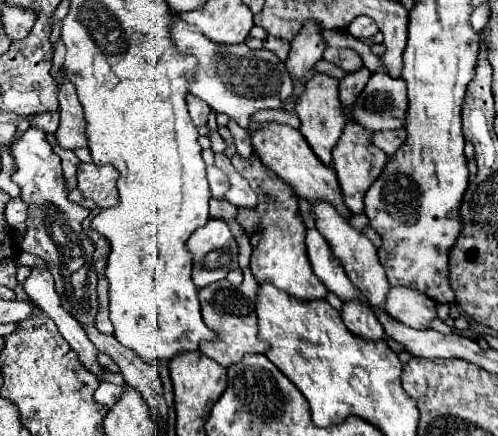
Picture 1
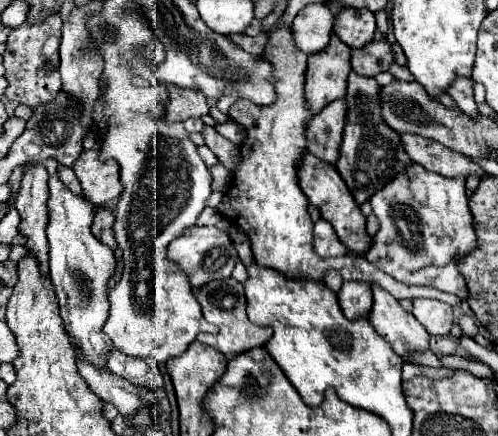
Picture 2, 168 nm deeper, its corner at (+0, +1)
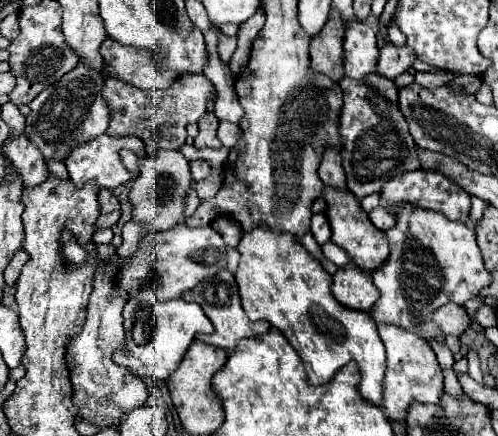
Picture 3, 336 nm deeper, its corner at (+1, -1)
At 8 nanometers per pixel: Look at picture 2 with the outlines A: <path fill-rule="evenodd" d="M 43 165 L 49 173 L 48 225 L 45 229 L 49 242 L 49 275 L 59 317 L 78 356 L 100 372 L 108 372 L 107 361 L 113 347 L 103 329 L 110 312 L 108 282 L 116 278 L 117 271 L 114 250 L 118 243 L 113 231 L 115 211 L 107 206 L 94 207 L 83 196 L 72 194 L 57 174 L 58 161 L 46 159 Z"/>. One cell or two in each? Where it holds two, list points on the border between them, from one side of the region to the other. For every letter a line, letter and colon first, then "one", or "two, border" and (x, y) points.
A: two, border (95, 207), (90, 230), (113, 250)

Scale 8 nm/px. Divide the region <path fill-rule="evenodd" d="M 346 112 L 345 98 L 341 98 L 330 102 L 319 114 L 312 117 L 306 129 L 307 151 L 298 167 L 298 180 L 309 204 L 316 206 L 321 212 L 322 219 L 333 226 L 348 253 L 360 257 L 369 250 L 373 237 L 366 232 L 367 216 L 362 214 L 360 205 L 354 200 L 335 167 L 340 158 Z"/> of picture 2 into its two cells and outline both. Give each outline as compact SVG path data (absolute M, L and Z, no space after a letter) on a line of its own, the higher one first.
M345 98L337 99L314 115L307 125L307 151L332 166L340 158L346 112Z
M306 151L304 159L298 167L300 188L308 198L309 204L316 206L321 212L322 219L333 226L336 235L346 246L348 253L360 257L365 255L373 243L373 237L366 232L366 217L362 214L360 205L344 183L335 166L322 162L319 158Z

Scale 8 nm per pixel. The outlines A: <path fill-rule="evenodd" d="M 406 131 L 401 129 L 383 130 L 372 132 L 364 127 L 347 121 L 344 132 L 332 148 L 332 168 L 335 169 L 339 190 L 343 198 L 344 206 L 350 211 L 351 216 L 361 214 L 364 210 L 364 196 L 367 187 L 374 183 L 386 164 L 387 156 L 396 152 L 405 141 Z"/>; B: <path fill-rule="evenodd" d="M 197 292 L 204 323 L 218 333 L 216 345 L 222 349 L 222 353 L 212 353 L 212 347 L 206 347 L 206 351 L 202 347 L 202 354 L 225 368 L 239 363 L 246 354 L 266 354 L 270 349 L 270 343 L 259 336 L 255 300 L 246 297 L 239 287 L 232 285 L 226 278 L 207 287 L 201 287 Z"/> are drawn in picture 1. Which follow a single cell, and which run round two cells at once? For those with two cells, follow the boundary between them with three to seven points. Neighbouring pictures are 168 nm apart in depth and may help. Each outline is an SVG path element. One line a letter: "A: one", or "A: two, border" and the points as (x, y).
A: two, border (372, 132), (367, 140), (377, 146), (386, 156)
B: one

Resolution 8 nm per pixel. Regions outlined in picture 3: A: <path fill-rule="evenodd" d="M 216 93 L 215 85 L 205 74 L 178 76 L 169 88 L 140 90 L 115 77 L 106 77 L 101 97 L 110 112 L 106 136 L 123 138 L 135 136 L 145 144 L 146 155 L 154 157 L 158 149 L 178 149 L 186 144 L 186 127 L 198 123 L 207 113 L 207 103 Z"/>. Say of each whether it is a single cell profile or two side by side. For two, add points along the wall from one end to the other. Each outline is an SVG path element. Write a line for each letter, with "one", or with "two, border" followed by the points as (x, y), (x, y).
A: one

